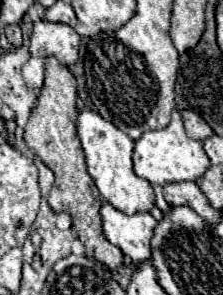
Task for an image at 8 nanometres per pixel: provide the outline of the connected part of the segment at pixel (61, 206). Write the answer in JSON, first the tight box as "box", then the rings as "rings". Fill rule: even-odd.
{"box":[25,57,123,269],"rings":[[[47,57],[45,61],[45,85],[37,97],[37,107],[33,109],[27,125],[25,125],[25,143],[27,147],[53,171],[55,181],[49,193],[49,207],[55,213],[69,213],[73,219],[73,231],[77,233],[79,241],[85,245],[87,257],[91,255],[99,263],[107,265],[109,269],[117,269],[123,263],[123,253],[119,247],[111,245],[109,239],[103,235],[99,223],[99,207],[101,195],[87,173],[85,155],[75,131],[75,115],[77,115],[77,81],[69,73],[65,65],[61,65],[55,57]]]}

